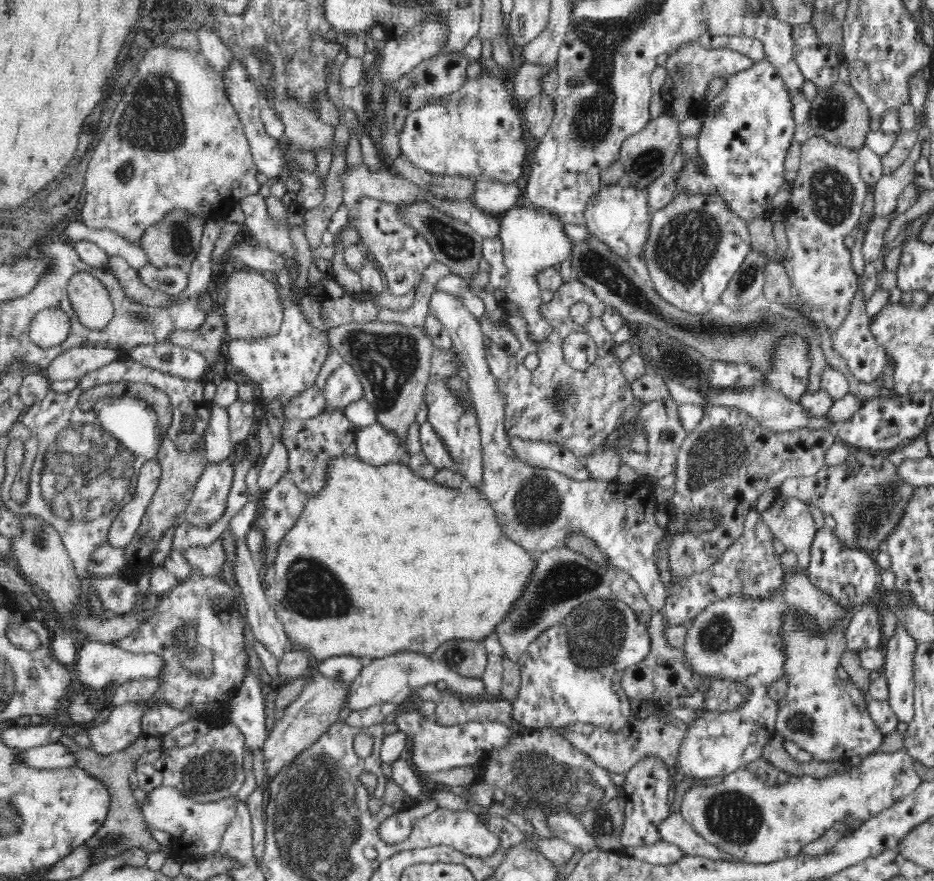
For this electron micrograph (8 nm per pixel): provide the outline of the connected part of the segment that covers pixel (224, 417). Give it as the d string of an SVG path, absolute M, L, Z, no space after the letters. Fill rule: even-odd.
M211 402L210 418L206 424L205 443L207 459L221 459L231 454L231 417L228 407Z

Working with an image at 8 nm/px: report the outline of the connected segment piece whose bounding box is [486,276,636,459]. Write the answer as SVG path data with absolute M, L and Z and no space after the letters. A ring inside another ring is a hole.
M575 278L563 281L557 291L553 292L553 296L546 303L540 303L537 313L547 320L553 328L554 334L542 342L542 344L532 344L527 338L525 328L526 311L524 305L520 305L514 299L508 299L499 302L500 310L502 310L503 326L509 328L514 334L516 340L520 343L520 350L511 354L504 348L500 347L497 343L491 343L489 349L486 351L486 364L491 370L492 377L495 378L498 395L504 404L504 429L508 434L518 436L526 441L546 441L552 444L562 445L570 449L577 457L585 459L588 455L592 454L593 448L597 447L600 441L617 428L617 425L622 422L622 416L626 415L628 408L635 404L635 397L630 391L630 384L624 377L620 369L620 355L617 352L616 340L614 340L614 333L611 333L603 325L601 321L601 314L603 313L605 303L601 298L594 293L592 287L586 285L584 281ZM574 304L586 304L591 308L593 317L590 324L580 325L574 321L570 308ZM574 332L589 332L597 344L597 358L596 361L587 370L575 370L571 368L565 360L561 344L566 338L566 335ZM536 353L540 358L540 364L536 366L536 370L527 370L524 366L524 360L528 354Z

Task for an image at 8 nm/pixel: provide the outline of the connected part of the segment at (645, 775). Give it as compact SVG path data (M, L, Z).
M653 758L640 762L640 765L634 768L634 772L626 774L626 782L622 786L625 794L623 796L625 822L622 844L625 848L646 849L664 841L661 827L666 823L666 820L670 820L670 816L673 814L670 798L668 798L671 774L670 770Z

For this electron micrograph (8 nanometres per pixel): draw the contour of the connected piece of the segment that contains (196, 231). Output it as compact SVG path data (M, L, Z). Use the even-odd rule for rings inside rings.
M174 207L167 210L158 222L148 225L146 230L143 230L138 238L138 244L146 253L147 262L156 268L180 267L186 269L197 257L207 221L208 218L204 215L192 213L184 207Z

